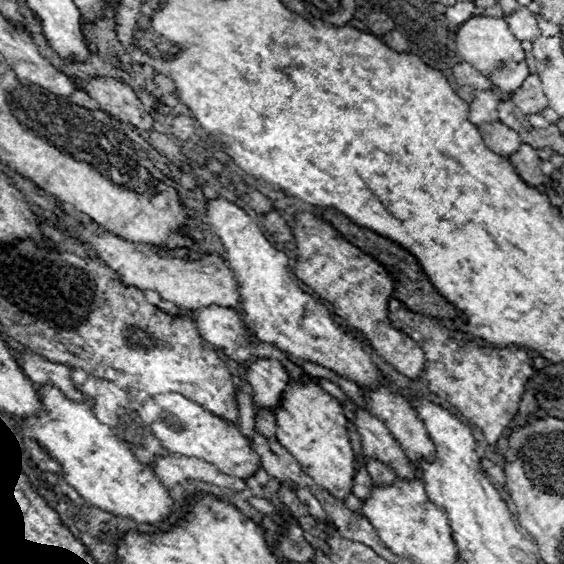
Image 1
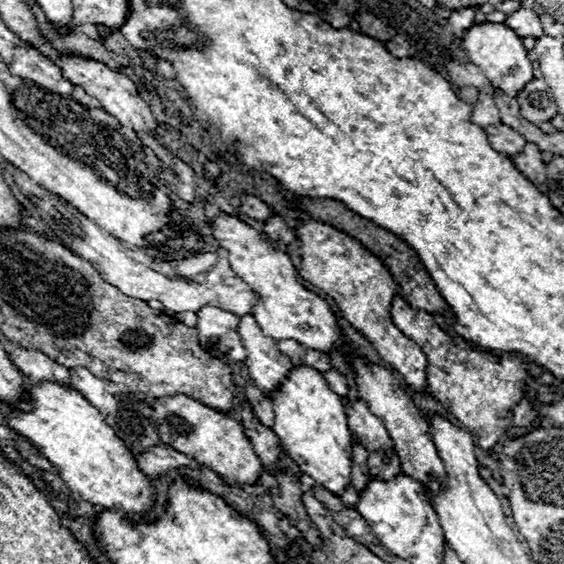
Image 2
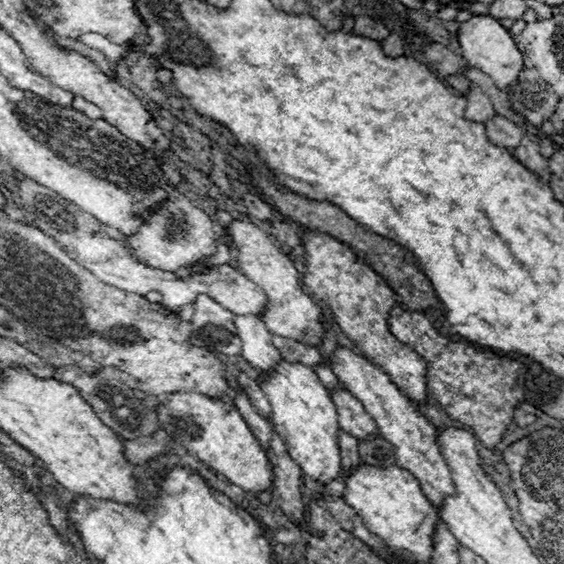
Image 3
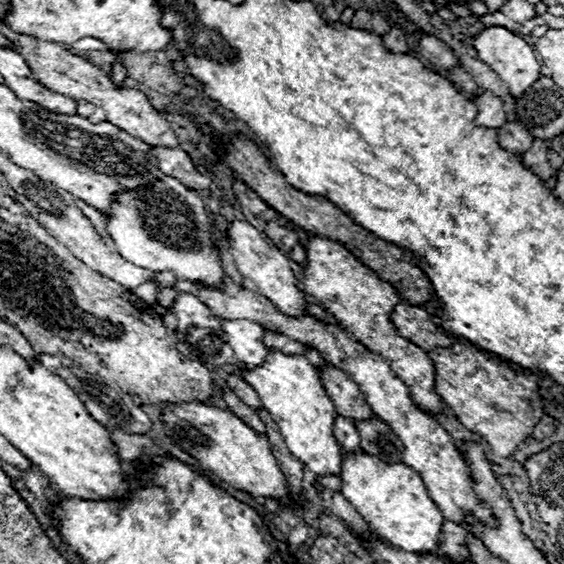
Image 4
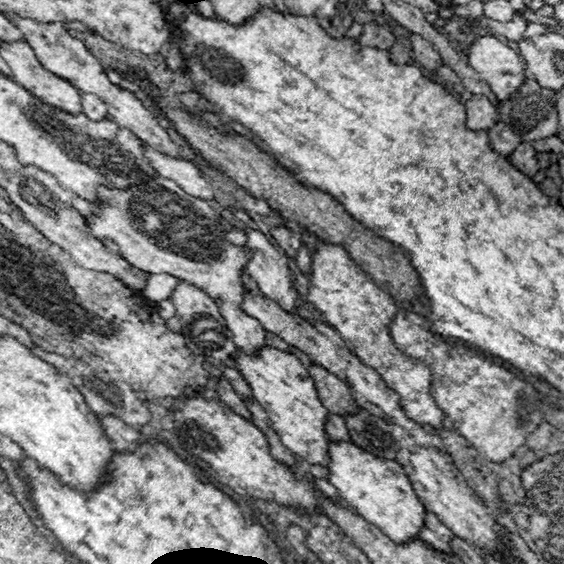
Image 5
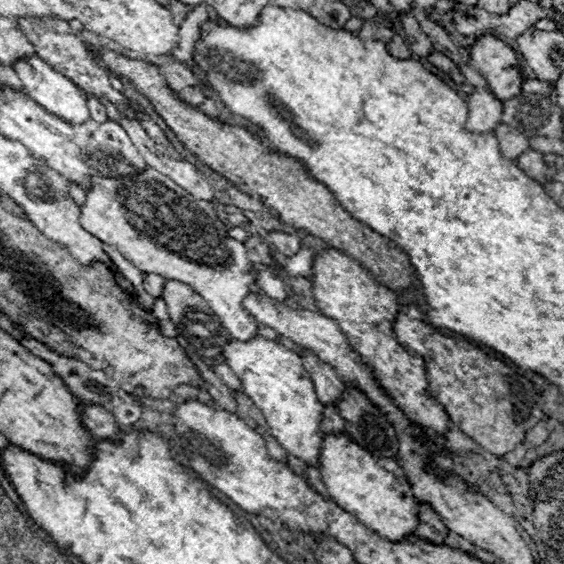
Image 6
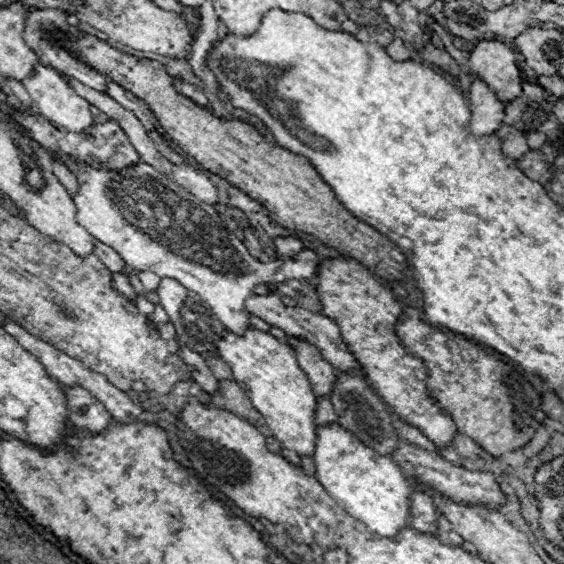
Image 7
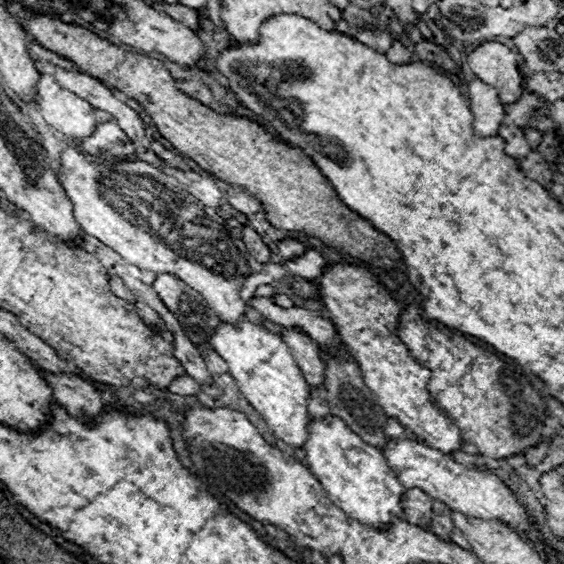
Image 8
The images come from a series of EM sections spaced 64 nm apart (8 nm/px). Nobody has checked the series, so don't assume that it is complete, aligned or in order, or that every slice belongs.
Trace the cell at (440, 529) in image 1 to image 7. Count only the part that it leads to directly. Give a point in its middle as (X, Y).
(369, 487)

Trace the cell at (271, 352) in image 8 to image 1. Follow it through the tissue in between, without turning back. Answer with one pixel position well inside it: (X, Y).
(312, 426)

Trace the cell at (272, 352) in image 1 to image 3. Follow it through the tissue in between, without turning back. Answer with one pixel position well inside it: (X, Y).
(213, 325)

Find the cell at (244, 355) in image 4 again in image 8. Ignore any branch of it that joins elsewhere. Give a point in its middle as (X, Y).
(155, 225)

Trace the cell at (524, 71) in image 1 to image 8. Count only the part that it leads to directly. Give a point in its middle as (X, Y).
(493, 62)

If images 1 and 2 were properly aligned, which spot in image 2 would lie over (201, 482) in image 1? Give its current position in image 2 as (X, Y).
(196, 481)

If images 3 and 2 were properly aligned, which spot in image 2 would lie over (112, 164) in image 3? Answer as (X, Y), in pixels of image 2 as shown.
(112, 161)

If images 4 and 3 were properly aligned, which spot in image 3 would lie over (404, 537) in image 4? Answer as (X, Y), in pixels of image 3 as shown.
(394, 533)

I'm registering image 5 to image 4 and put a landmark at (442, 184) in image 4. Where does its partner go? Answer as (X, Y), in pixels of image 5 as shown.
(436, 181)

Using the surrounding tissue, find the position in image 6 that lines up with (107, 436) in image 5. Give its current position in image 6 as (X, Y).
(103, 436)

